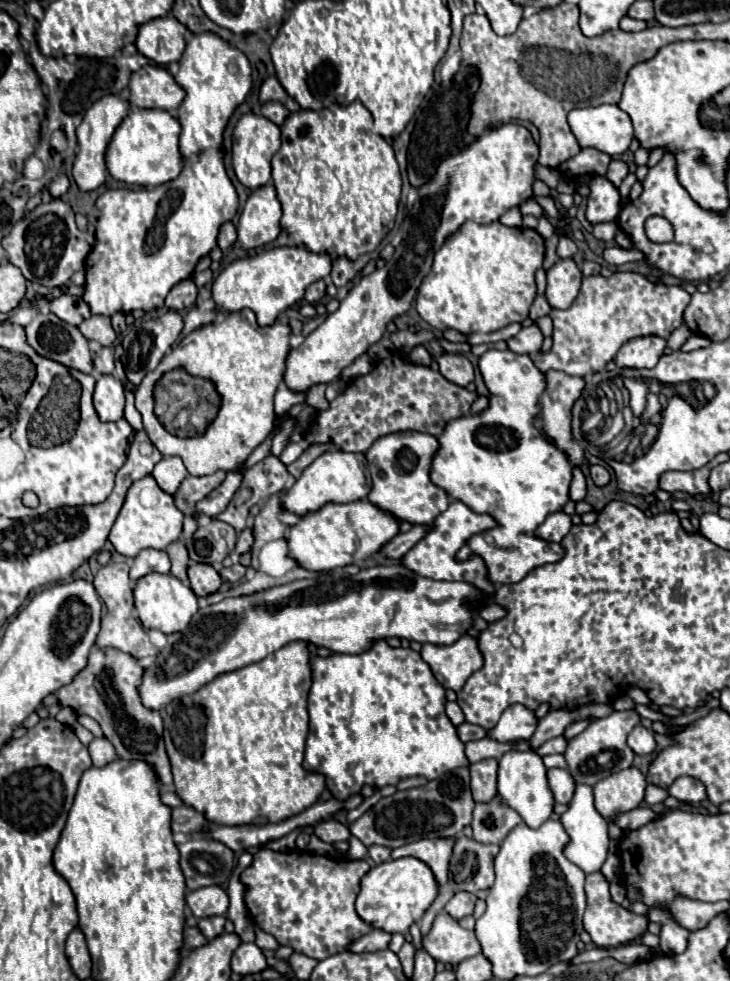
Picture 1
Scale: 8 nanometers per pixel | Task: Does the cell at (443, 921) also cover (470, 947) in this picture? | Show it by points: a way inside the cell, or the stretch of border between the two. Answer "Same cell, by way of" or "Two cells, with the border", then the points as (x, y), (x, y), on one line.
Same cell, by way of (473, 943)

